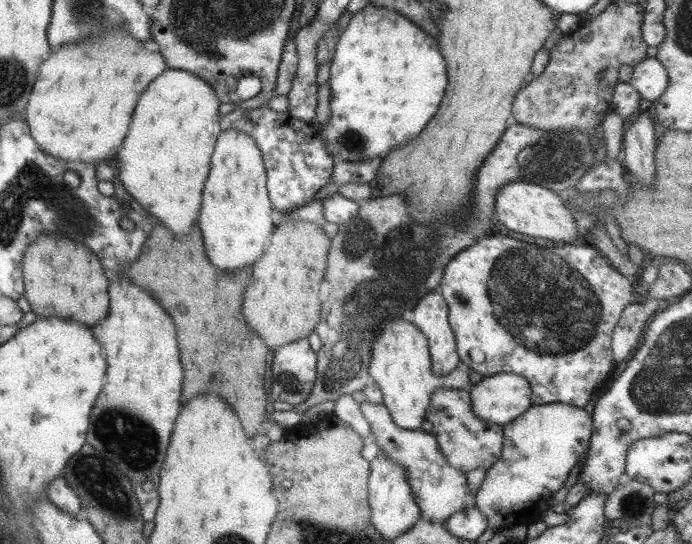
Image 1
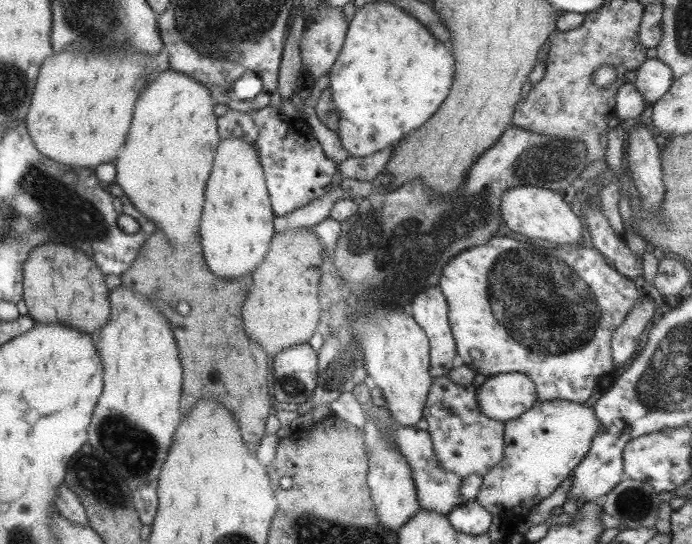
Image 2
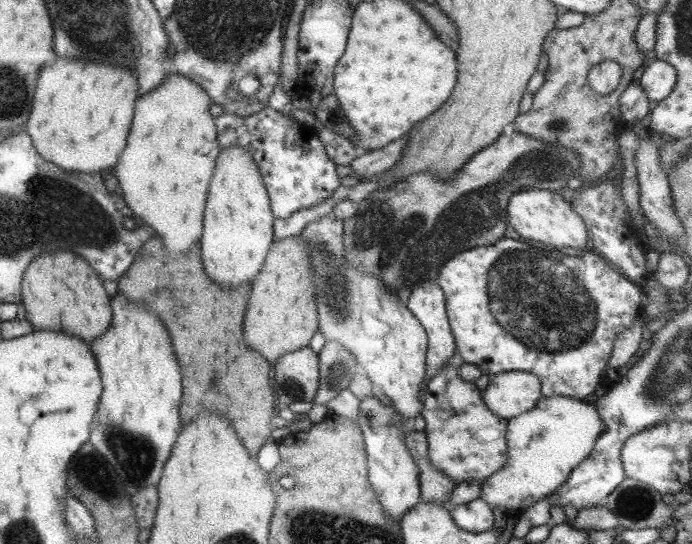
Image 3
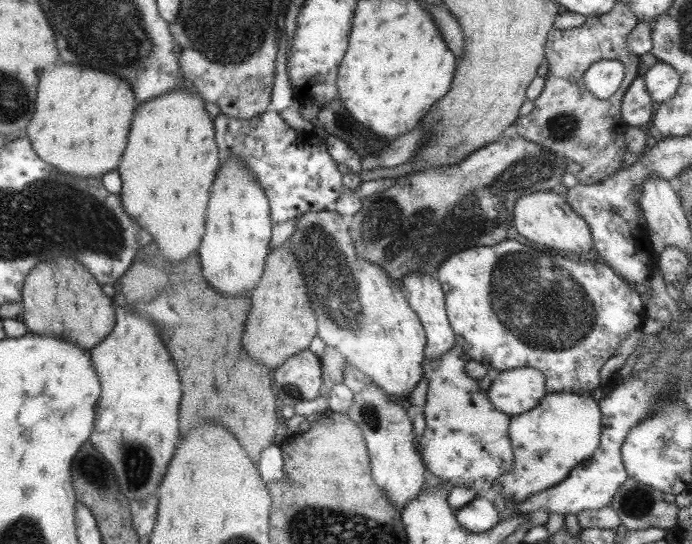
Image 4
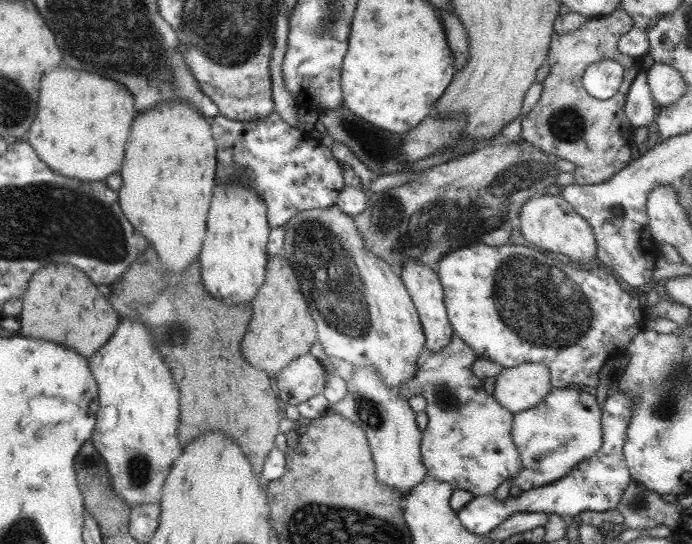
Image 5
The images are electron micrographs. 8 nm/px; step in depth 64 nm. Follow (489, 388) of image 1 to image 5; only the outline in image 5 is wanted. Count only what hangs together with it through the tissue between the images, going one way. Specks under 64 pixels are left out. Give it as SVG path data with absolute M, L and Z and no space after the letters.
M540 363L504 367L496 379L491 399L512 414L535 408L553 389L551 372Z

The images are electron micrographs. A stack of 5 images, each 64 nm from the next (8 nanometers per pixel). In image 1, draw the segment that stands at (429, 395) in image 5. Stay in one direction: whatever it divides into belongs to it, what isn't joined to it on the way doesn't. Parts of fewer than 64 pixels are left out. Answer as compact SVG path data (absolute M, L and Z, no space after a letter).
M436 388L430 397L430 408L426 412L426 421L432 423L431 433L439 449L448 461L448 465L466 475L476 469L488 471L498 461L503 449L503 427L488 424L476 418L472 412L468 389Z

